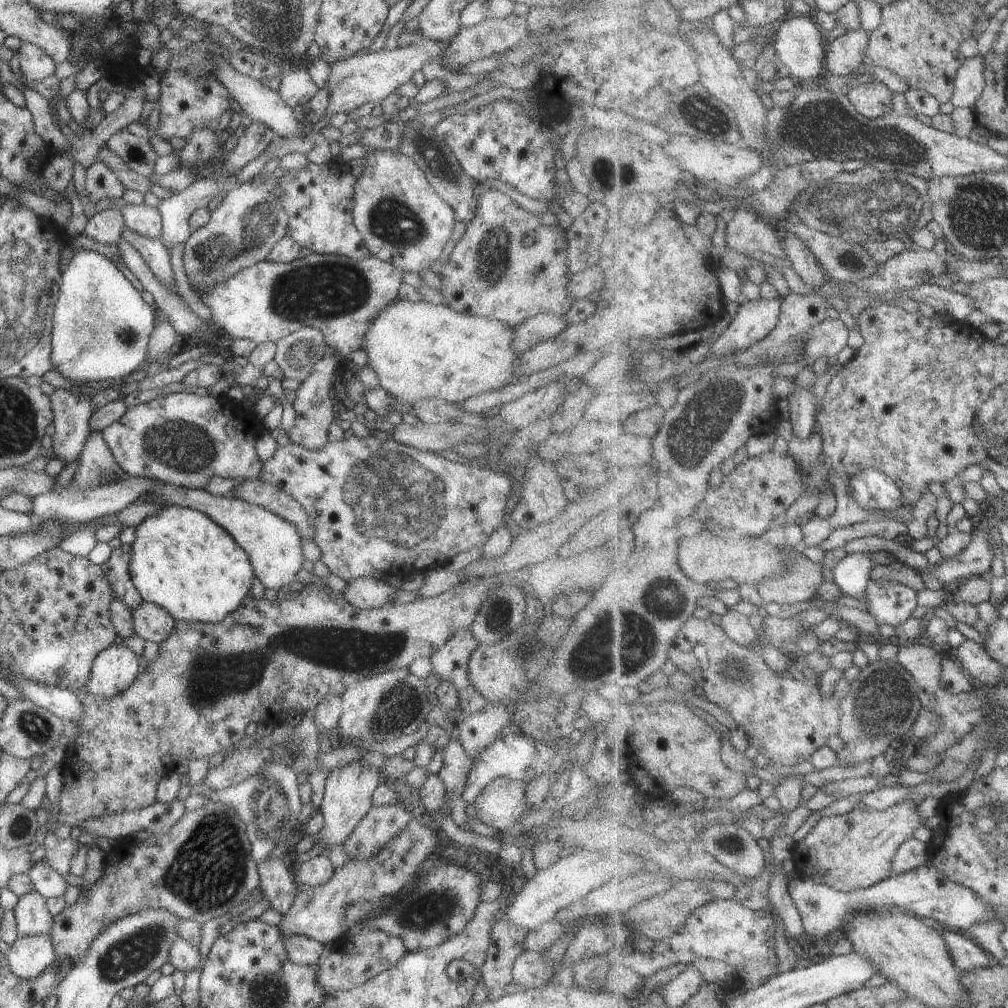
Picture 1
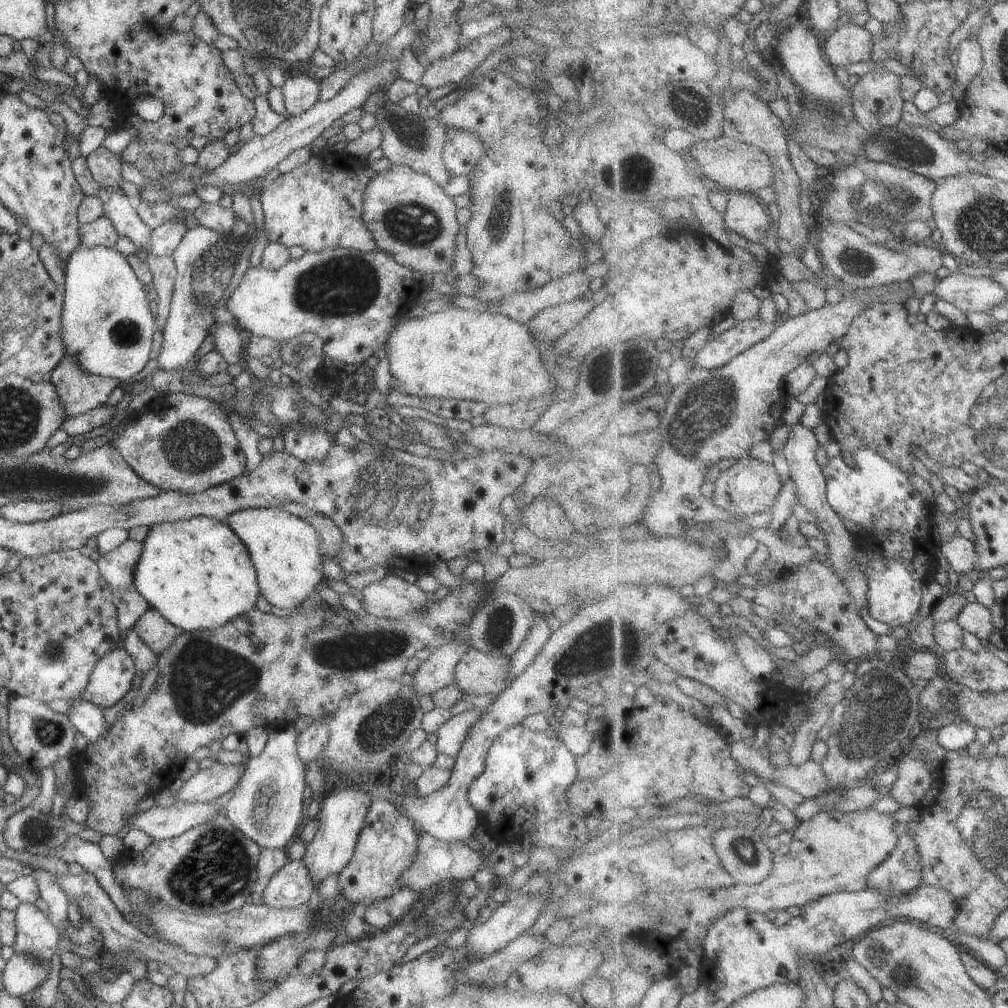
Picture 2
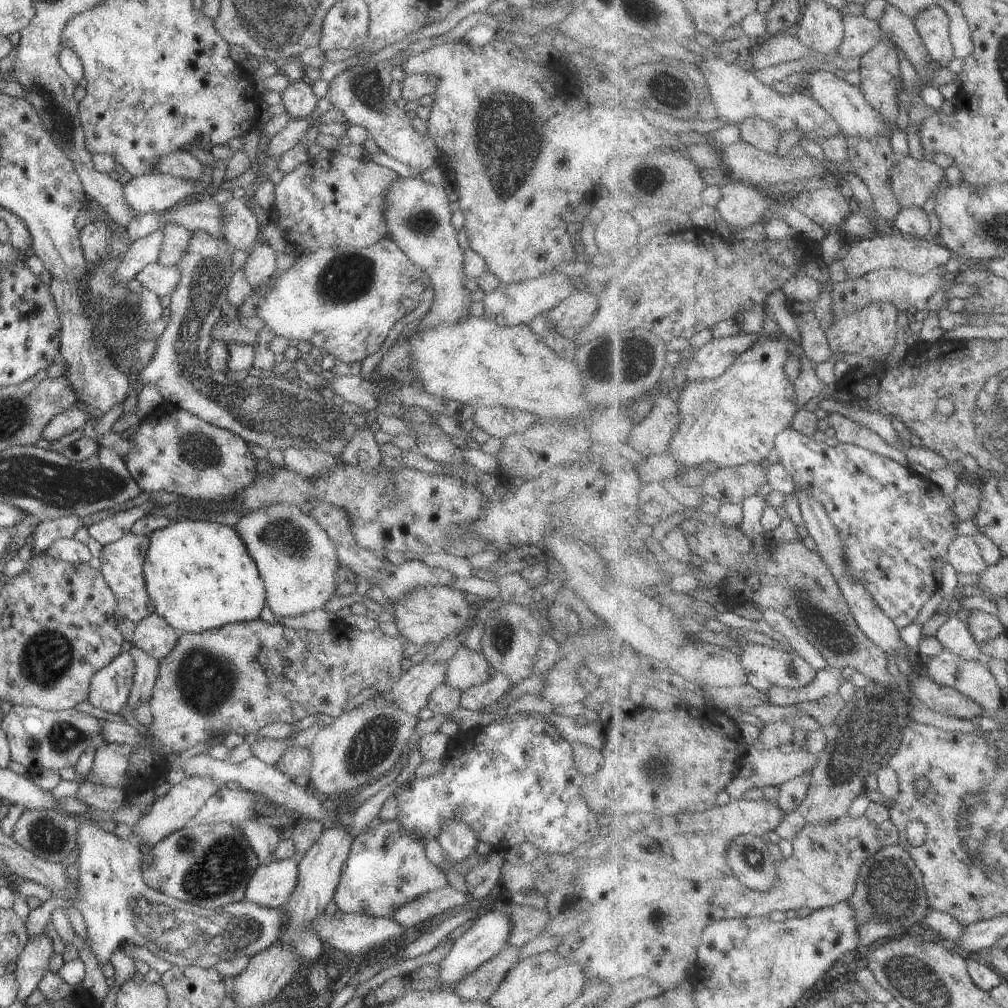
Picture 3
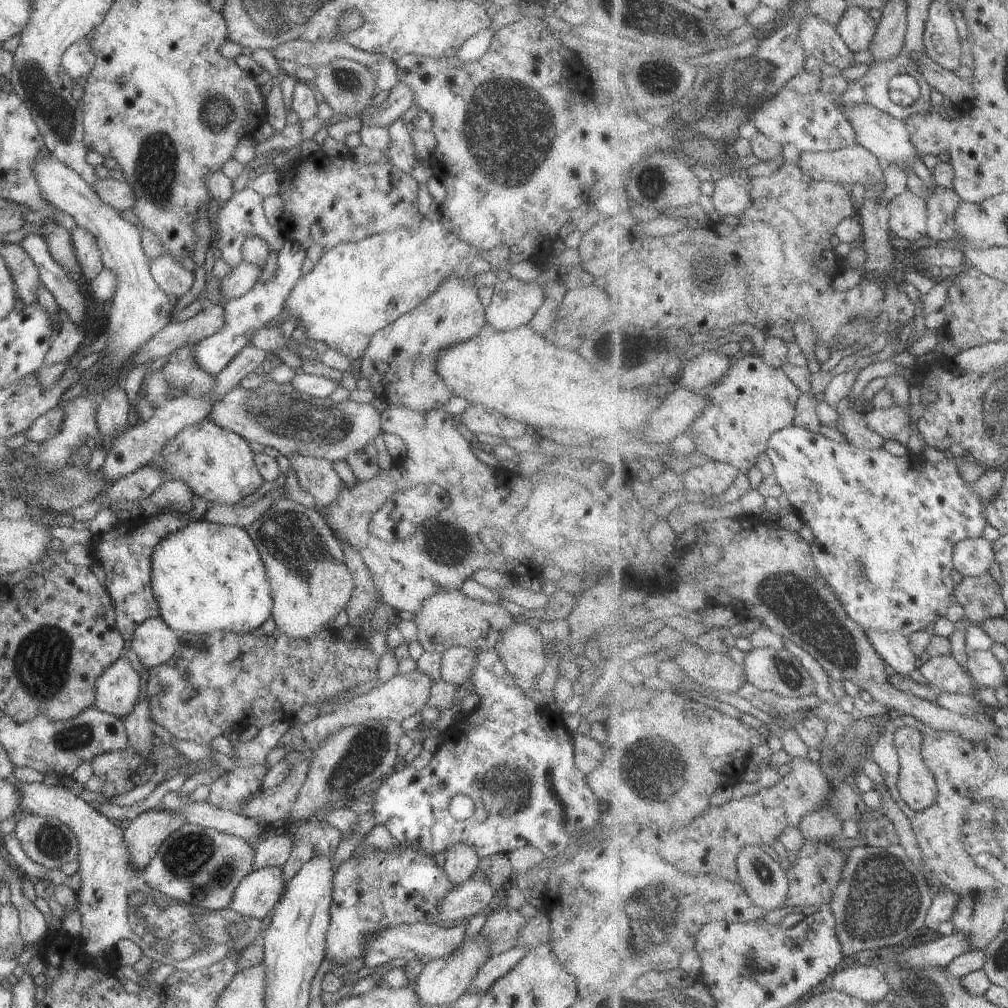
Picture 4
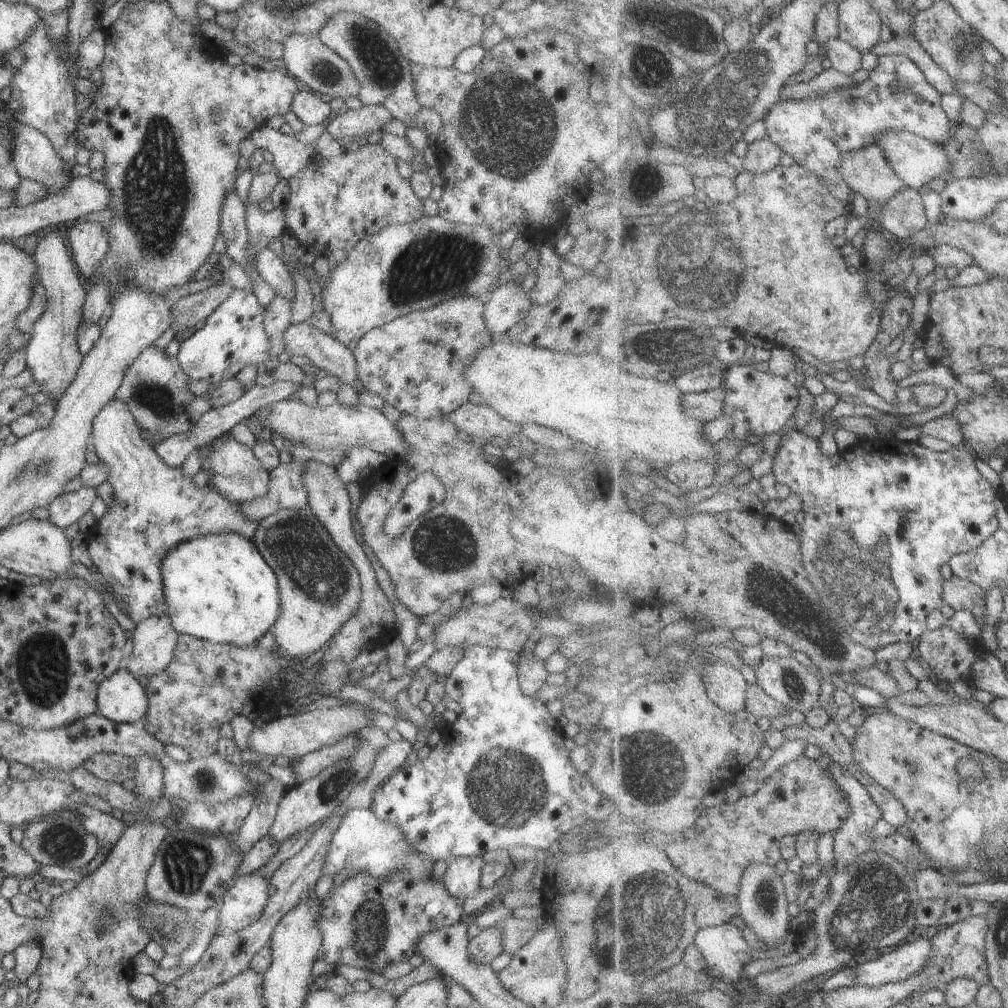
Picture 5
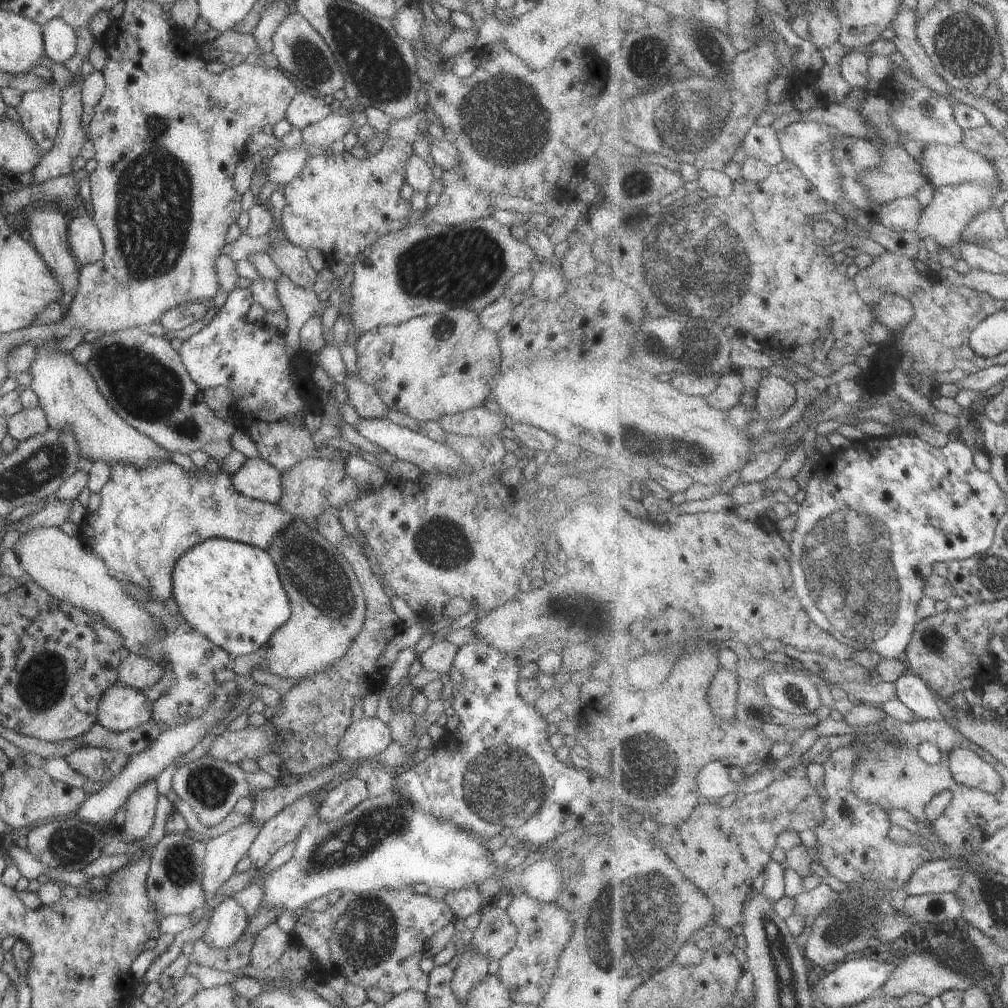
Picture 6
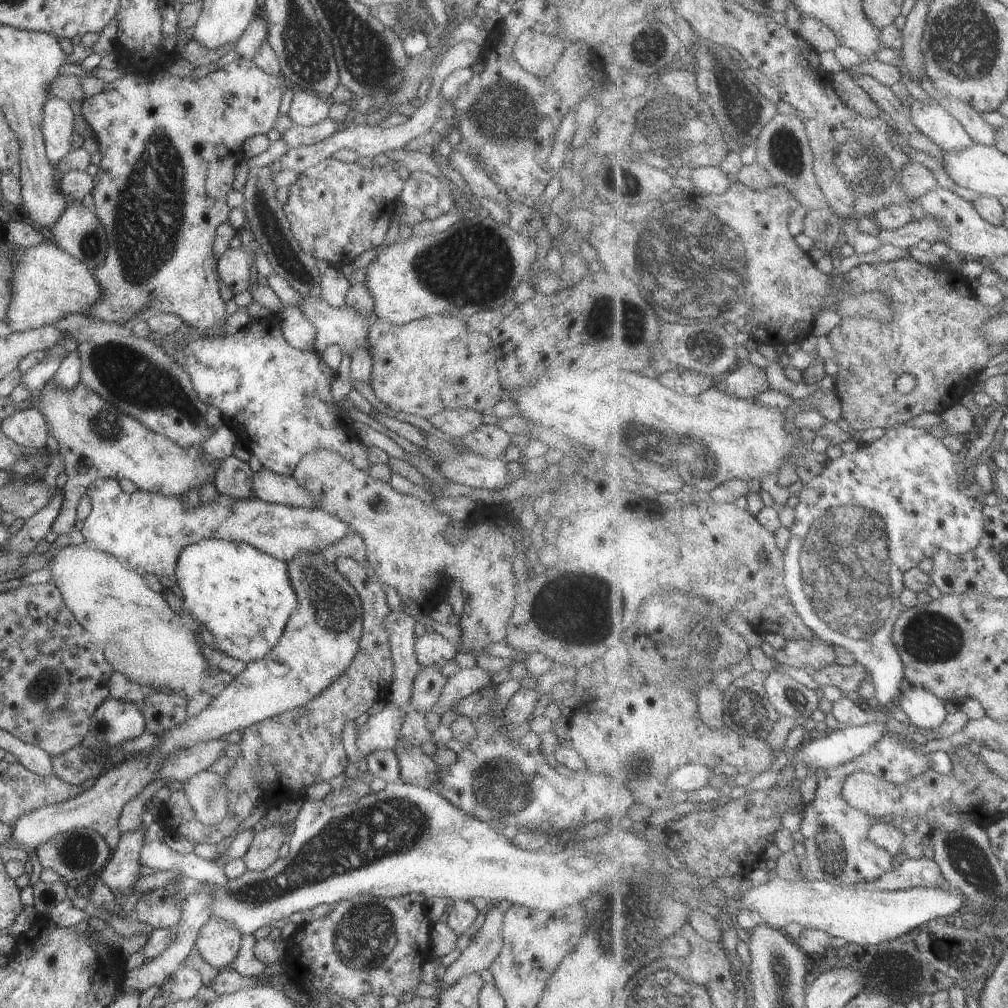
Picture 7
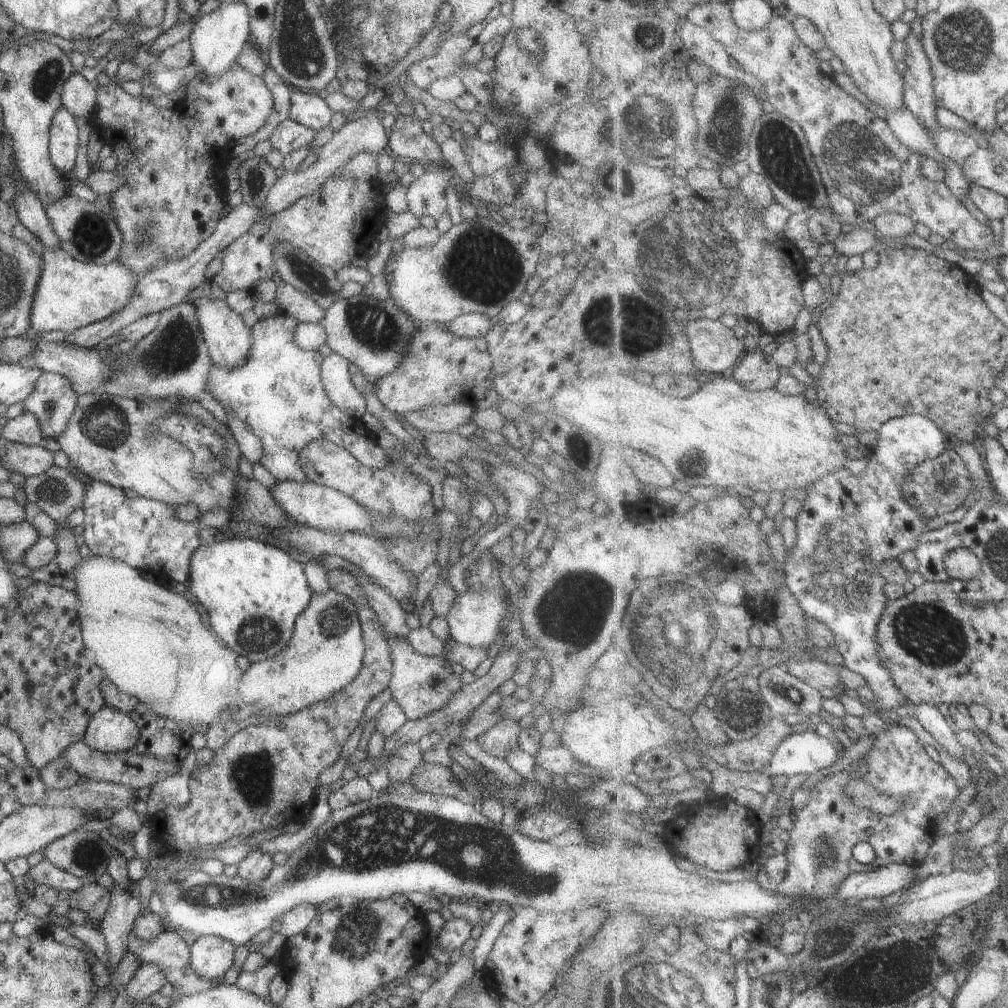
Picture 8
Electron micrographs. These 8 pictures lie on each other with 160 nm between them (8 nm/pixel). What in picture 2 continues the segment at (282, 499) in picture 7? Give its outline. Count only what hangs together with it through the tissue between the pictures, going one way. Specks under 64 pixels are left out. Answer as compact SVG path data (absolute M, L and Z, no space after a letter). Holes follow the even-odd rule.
M170 393L166 396L159 395L155 400L151 401L147 407L133 415L134 422L129 426L124 426L124 428L118 432L118 437L114 438L114 440L110 443L114 446L114 448L116 448L116 450L118 450L118 452L120 452L122 458L128 462L128 465L133 469L133 472L137 476L140 476L140 479L148 482L148 484L156 486L156 488L161 491L178 491L184 494L200 493L208 488L229 482L230 480L241 476L245 472L247 459L242 451L242 448L240 447L234 430L232 430L232 426L230 426L230 423L228 422L228 415L226 415L226 412L220 409L216 402L210 401L205 396L201 396L200 394L195 394L192 396L183 393Z

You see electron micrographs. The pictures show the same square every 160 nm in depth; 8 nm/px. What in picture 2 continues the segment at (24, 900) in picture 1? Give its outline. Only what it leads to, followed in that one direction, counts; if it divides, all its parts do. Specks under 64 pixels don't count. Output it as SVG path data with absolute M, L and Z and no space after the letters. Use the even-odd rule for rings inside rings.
M21 903L16 914L16 940L12 948L16 954L32 956L38 962L50 962L58 950L60 933L35 903Z

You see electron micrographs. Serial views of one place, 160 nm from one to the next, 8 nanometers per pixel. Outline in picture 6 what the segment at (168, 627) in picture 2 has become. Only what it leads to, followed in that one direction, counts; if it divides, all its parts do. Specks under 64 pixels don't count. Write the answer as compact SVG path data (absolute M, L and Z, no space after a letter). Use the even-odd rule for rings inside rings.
M136 653L126 654L117 669L118 683L141 691L166 677L158 661Z

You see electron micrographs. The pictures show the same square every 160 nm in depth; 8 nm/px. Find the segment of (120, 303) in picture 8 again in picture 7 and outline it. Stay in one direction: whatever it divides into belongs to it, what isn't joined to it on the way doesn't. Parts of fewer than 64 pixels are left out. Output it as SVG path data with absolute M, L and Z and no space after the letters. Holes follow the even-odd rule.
M48 238L31 247L20 247L11 256L13 271L11 274L11 296L6 323L14 332L37 329L39 326L54 325L57 320L70 313L86 314L89 308L101 297L101 288L91 271L83 262L69 255Z

